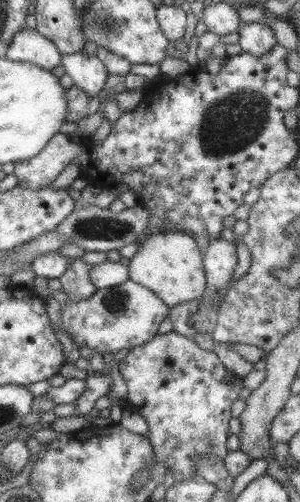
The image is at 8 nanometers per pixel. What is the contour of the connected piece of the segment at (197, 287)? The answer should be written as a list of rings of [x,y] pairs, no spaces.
[[[168,230],[149,235],[140,242],[127,267],[129,279],[151,290],[169,308],[199,299],[205,289],[202,246],[183,231]]]

